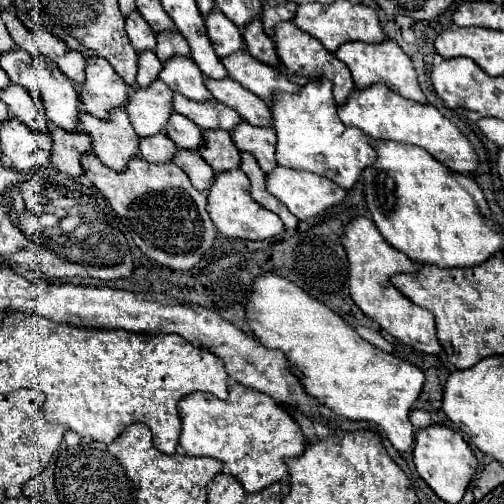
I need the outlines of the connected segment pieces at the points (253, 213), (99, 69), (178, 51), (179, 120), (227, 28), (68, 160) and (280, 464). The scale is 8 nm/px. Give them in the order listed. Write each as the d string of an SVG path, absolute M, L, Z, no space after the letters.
M228 170L216 174L216 184L208 190L208 212L214 226L226 238L242 238L242 240L268 240L284 232L284 222L270 210L262 208L248 196L248 176L240 170Z
M88 58L86 84L78 88L84 110L96 118L108 118L116 108L124 110L132 86L116 76L116 70L104 58Z
M160 32L156 36L156 40L158 40L156 56L160 58L160 62L168 62L174 56L186 56L186 58L190 58L188 42L180 36L180 32Z
M174 112L170 116L166 134L176 142L178 148L184 148L184 150L198 150L200 144L204 142L200 128L192 120L188 120L186 116L182 116L178 112Z
M214 8L214 12L210 12L210 16L206 18L206 30L208 30L208 38L212 40L212 46L220 58L226 58L234 52L244 50L244 38L240 34L240 30L230 20L224 20L224 16L220 16L218 8Z
M48 122L50 136L54 142L52 150L52 166L68 176L82 174L82 156L92 154L90 136L86 132L66 132L60 126Z
M234 384L228 400L212 398L210 394L194 392L178 402L182 418L180 446L188 456L210 456L222 460L230 474L236 476L246 492L260 492L262 488L288 478L284 458L302 456L306 440L294 418L276 404L268 394Z

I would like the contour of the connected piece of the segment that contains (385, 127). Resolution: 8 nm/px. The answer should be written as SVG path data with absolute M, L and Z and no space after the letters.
M374 84L366 90L352 92L348 104L338 108L338 114L346 126L356 126L374 140L394 140L402 144L414 144L430 152L438 162L442 162L454 172L468 174L472 178L478 172L476 150L448 118L444 118L432 104L416 104L412 100L406 100L384 84Z

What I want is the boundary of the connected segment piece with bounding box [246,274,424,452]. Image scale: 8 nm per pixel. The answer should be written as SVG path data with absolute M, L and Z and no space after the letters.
M276 274L260 276L252 286L252 296L246 304L246 320L266 348L278 348L286 354L292 372L302 380L304 388L310 396L318 398L318 402L330 408L334 414L344 416L348 420L366 420L378 424L386 436L390 438L392 446L400 452L408 452L414 446L414 426L410 422L412 404L418 400L422 386L424 386L424 372L410 362L404 362L388 352L378 350L370 342L362 340L336 312L328 306L320 304L312 296L308 296L302 288L294 282L280 278Z

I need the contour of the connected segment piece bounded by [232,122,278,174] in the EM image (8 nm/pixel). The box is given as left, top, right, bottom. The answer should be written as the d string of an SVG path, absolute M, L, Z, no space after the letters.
M242 122L232 132L232 140L240 152L250 152L266 174L270 174L278 166L274 160L274 150L276 150L276 130L274 128L258 128L248 122Z

